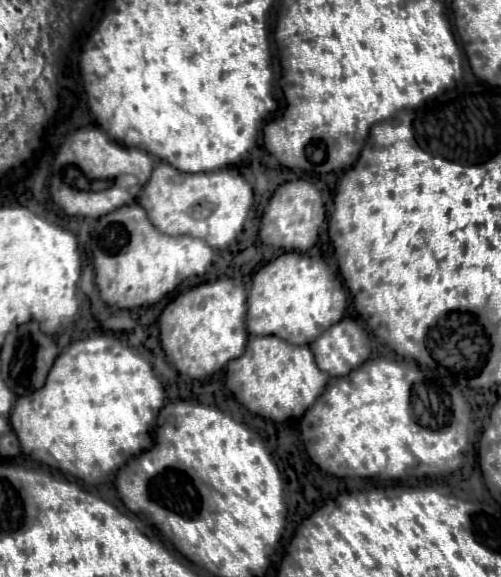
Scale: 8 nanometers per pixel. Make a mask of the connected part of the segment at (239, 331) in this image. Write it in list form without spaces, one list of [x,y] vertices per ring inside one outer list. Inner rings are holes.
[[[232,279],[200,283],[190,291],[178,293],[158,319],[160,343],[168,361],[192,379],[204,379],[226,367],[228,361],[242,355],[246,347],[246,291]]]

